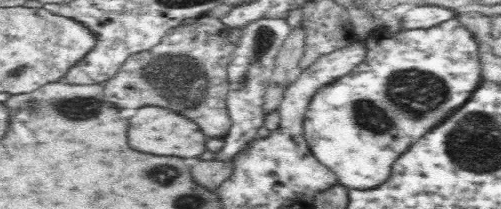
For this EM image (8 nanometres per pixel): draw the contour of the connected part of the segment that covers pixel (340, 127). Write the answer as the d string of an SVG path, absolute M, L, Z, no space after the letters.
M449 18L427 30L407 30L394 35L376 31L368 36L359 64L315 95L305 116L304 137L315 159L337 174L345 190L367 192L383 186L391 178L397 158L429 128L447 118L455 106L467 100L482 80L479 44L474 35L457 18Z

